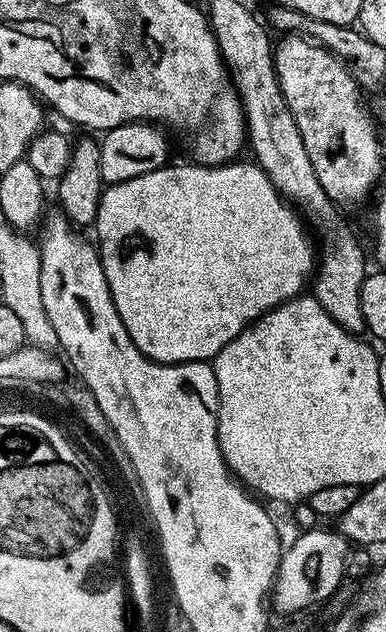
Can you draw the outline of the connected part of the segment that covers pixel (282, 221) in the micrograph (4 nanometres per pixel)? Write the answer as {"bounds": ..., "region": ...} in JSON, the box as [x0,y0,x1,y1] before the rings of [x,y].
{"bounds":[95,160,315,364],"region":[[[234,160],[223,166],[203,166],[200,164],[188,164],[189,166],[173,166],[166,164],[160,166],[155,172],[147,172],[143,176],[135,176],[135,180],[112,183],[113,198],[102,197],[97,209],[97,221],[95,231],[101,237],[99,241],[99,253],[103,272],[107,276],[107,284],[111,288],[111,296],[115,300],[115,308],[131,336],[131,340],[153,362],[166,364],[180,364],[183,362],[209,362],[216,358],[217,353],[235,336],[239,336],[246,328],[262,318],[269,310],[283,302],[289,302],[298,297],[301,290],[306,289],[311,275],[315,270],[315,246],[309,243],[305,235],[306,227],[296,210],[288,205],[282,198],[275,184],[261,170],[261,167],[252,161],[241,162]]]}

